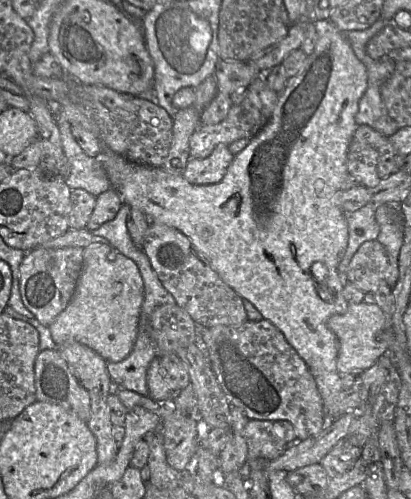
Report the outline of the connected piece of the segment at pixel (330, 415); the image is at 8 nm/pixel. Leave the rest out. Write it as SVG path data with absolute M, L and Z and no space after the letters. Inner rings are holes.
M329 20L326 22L313 22L319 24L319 39L314 52L307 56L300 72L293 78L286 81L286 87L279 94L277 105L273 111L269 123L253 137L249 144L240 151L233 159L223 179L216 184L194 185L186 180L182 174L170 173L164 167L150 167L135 163L126 157L104 149L98 157L112 189L116 190L130 208L136 208L144 212L154 223L160 223L181 231L187 236L192 244L197 248L209 262L211 268L217 272L219 277L229 285L243 300L249 300L262 314L263 318L270 321L282 334L287 342L296 350L298 355L304 360L311 372L318 391L322 397L325 416L328 420L338 418L338 395L343 390L341 375L337 369L337 357L339 351L339 340L337 336L328 328L327 320L334 314L346 312L348 301L343 294L344 277L338 270L338 265L345 253L348 243L348 226L345 218L345 211L340 205L342 183L348 175L347 155L357 124L355 116L358 112L359 101L368 86L368 76L366 66L356 57L354 51L347 41L344 32L339 31ZM314 263L321 263L327 270L327 278L324 284L317 284L311 274L311 266Z

